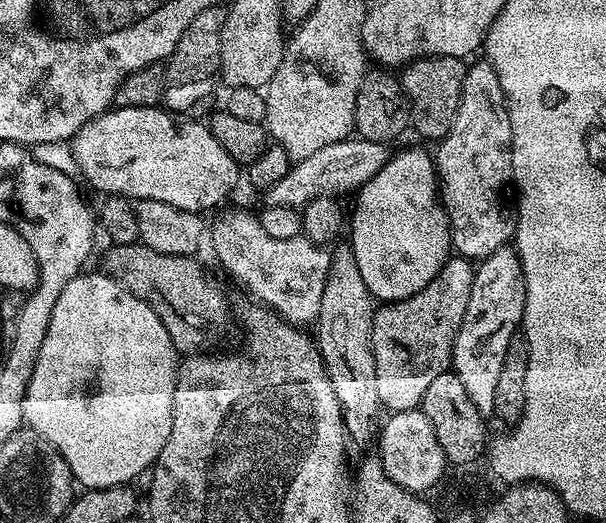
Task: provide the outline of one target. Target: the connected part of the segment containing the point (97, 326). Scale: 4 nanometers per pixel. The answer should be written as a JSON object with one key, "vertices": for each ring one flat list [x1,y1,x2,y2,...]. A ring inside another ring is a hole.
{"vertices":[[82,272,70,284,62,296,58,296,58,305,54,308,54,316,50,316,50,328,46,328,46,340,42,340,42,352,38,352,38,364,34,364,34,376,30,376,30,384,24,393,24,420,27,429,38,435,44,442,59,452,62,460,70,468,73,479,81,482,84,490,94,488,114,488,135,483,140,473,151,471,156,457,166,448,166,440,170,440,172,427,172,409,174,408,174,388,176,387,176,371,178,369,178,351,176,345,170,340,170,332,162,328,162,320,154,316,154,308,150,308,138,296,126,292,114,278,103,272,88,274]]}

